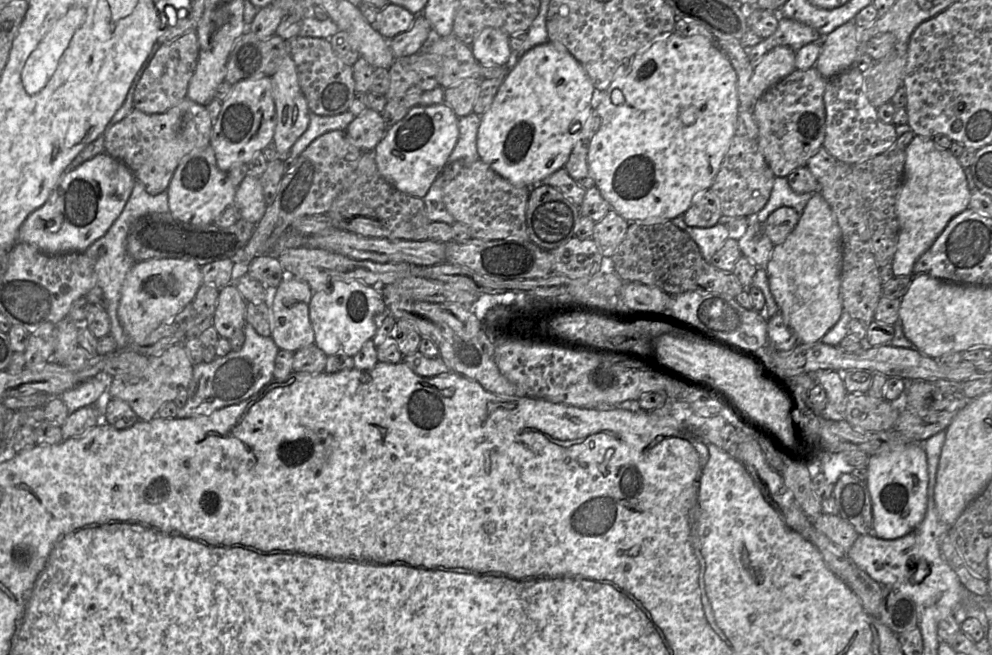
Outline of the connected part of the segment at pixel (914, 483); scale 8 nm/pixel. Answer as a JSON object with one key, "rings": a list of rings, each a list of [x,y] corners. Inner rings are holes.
{"rings":[[[911,443],[902,450],[869,457],[867,486],[871,497],[872,534],[883,540],[901,538],[913,531],[927,510],[927,457],[922,443]]]}

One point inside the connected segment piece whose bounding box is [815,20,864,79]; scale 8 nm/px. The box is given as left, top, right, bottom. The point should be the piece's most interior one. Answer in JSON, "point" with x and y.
{"point":[839,49]}

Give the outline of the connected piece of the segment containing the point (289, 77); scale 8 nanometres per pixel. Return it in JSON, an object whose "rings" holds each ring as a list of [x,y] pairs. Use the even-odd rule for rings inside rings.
{"rings":[[[290,54],[282,60],[271,80],[276,109],[273,143],[279,159],[285,161],[292,146],[307,130],[311,112],[300,88],[296,65]]]}

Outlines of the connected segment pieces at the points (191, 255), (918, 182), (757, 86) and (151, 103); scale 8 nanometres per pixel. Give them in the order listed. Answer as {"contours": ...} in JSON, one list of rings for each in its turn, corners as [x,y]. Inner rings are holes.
{"contours":[[[[169,212],[152,213],[139,218],[131,227],[127,239],[127,251],[136,262],[151,259],[180,259],[198,266],[231,259],[242,250],[252,237],[256,224],[239,219],[229,227],[192,225],[174,218]]],[[[915,135],[905,151],[904,177],[896,201],[899,234],[891,264],[896,277],[914,276],[913,266],[915,262],[933,245],[948,222],[969,207],[971,196],[964,168],[960,165],[958,158],[949,149],[938,146],[933,138]]],[[[776,46],[766,53],[759,62],[754,63],[751,78],[751,93],[759,99],[772,86],[787,75],[795,67],[796,51],[788,46]]],[[[196,31],[160,46],[138,82],[133,98],[133,107],[147,114],[163,113],[187,97],[188,85],[195,72],[199,56]]]]}

